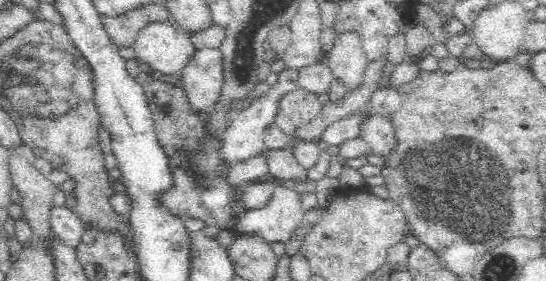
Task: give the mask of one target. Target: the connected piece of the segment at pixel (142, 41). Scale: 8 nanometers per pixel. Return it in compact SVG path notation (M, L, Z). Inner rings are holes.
M169 22L146 25L132 47L138 63L148 64L156 76L174 81L179 80L197 50L191 36Z

